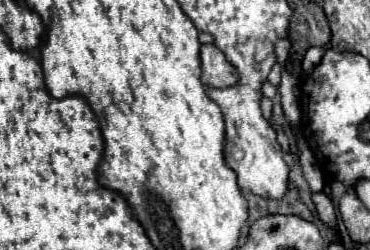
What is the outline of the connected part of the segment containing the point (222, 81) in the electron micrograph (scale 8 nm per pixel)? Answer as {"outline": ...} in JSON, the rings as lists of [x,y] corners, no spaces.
{"outline":[[[216,45],[200,47],[202,59],[202,83],[206,87],[228,87],[228,83],[238,81],[236,69],[226,61],[224,53]]]}

